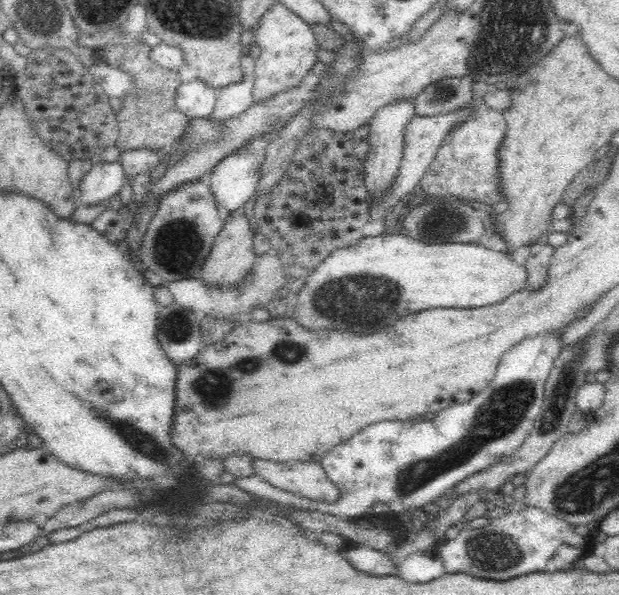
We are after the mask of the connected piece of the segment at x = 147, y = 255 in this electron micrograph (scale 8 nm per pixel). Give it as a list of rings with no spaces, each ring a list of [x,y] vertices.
[[[201,180],[188,181],[160,197],[152,221],[147,226],[143,241],[140,243],[140,260],[147,269],[163,278],[165,283],[198,276],[213,247],[214,239],[222,228],[217,206],[211,186],[208,187]]]

